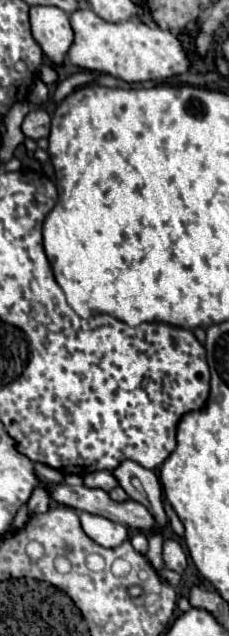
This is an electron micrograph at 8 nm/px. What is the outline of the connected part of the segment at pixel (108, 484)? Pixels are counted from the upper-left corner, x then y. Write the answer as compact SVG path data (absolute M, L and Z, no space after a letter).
M101 470L101 472L91 472L91 474L87 474L87 476L85 476L85 484L87 484L89 488L101 488L101 490L109 492L109 490L113 490L119 482L117 482L117 478L115 478L113 472Z

